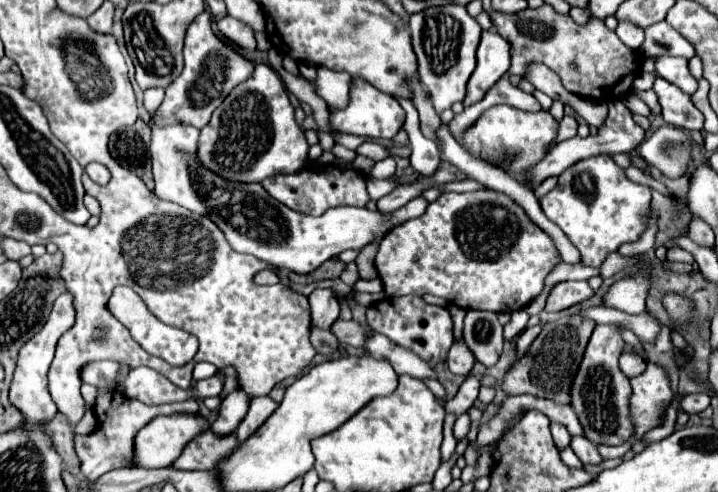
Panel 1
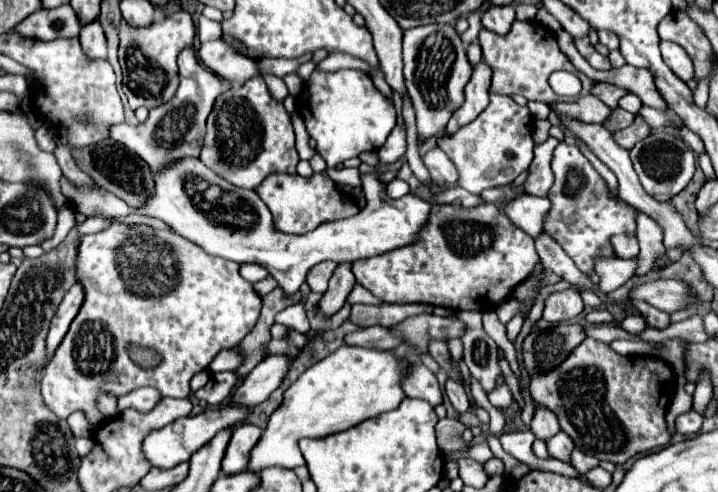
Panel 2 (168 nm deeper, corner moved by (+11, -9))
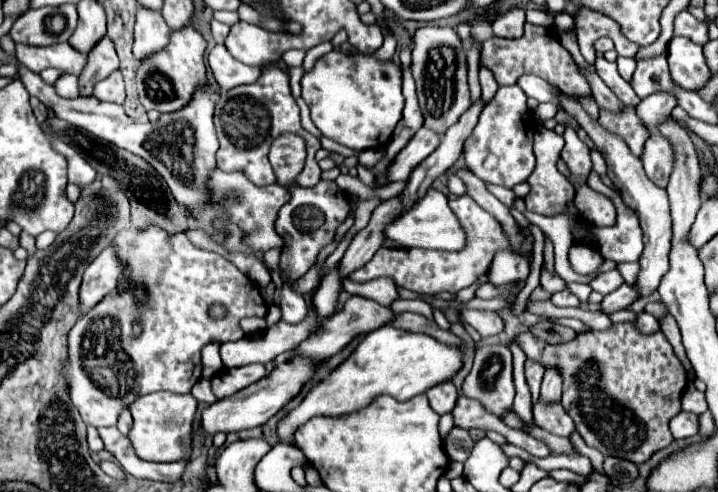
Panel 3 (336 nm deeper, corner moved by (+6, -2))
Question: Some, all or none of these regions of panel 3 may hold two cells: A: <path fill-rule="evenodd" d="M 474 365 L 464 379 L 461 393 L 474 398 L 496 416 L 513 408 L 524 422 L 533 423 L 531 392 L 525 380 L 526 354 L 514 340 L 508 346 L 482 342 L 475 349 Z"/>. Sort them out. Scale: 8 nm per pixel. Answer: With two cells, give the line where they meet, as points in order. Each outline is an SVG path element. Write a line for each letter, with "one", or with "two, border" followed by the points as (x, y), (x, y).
A: two, border (508, 346), (512, 356), (512, 382), (514, 387), (512, 407)

